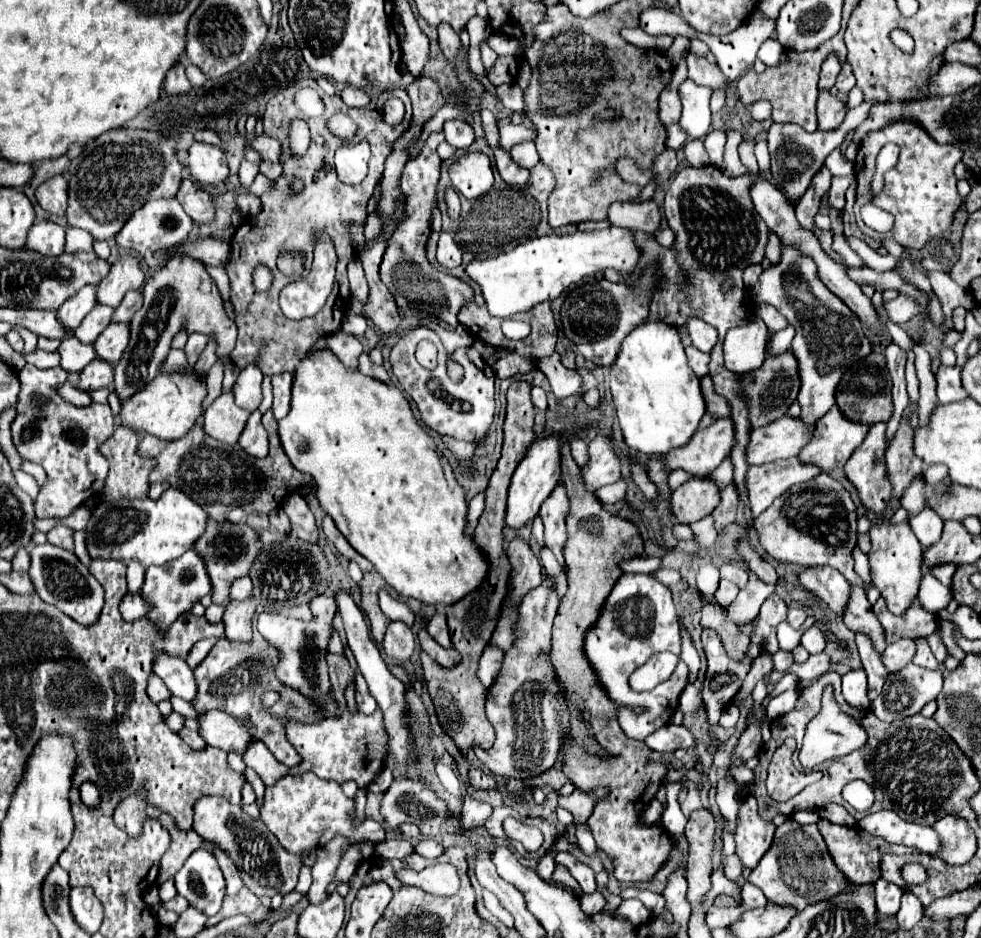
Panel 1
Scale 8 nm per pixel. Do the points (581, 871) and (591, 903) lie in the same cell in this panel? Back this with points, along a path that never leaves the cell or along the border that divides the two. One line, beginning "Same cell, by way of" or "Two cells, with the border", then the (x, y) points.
Two cells, with the border (581, 892), (593, 893), (599, 889)

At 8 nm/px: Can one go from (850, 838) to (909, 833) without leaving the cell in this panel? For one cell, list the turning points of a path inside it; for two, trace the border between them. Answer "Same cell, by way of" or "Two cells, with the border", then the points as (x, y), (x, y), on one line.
Two cells, with the border (855, 827), (880, 839), (884, 839), (888, 843), (916, 848), (920, 853)

